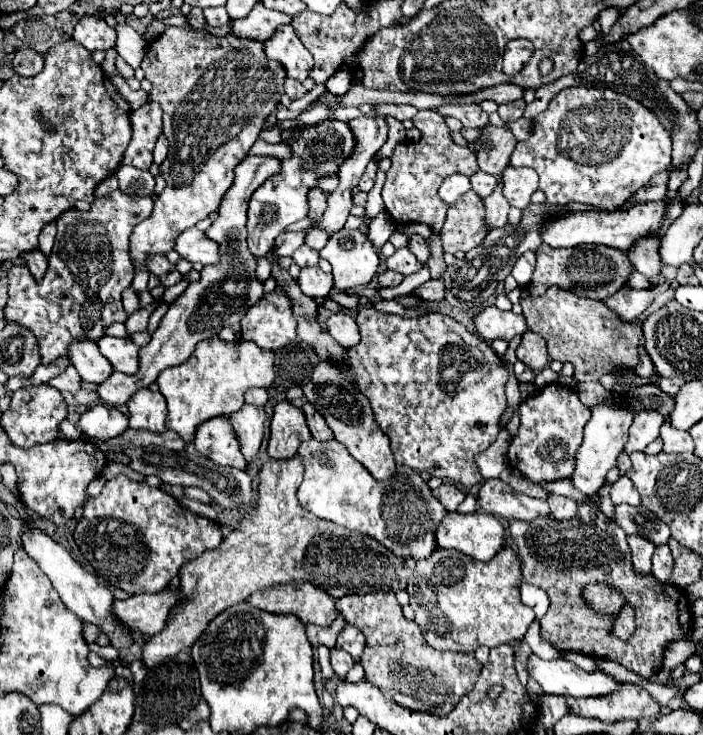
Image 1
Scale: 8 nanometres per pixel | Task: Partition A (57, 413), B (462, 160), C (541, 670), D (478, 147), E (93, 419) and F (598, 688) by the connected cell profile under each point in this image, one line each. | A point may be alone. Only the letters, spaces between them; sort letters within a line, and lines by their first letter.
A
B
C F
D
E

